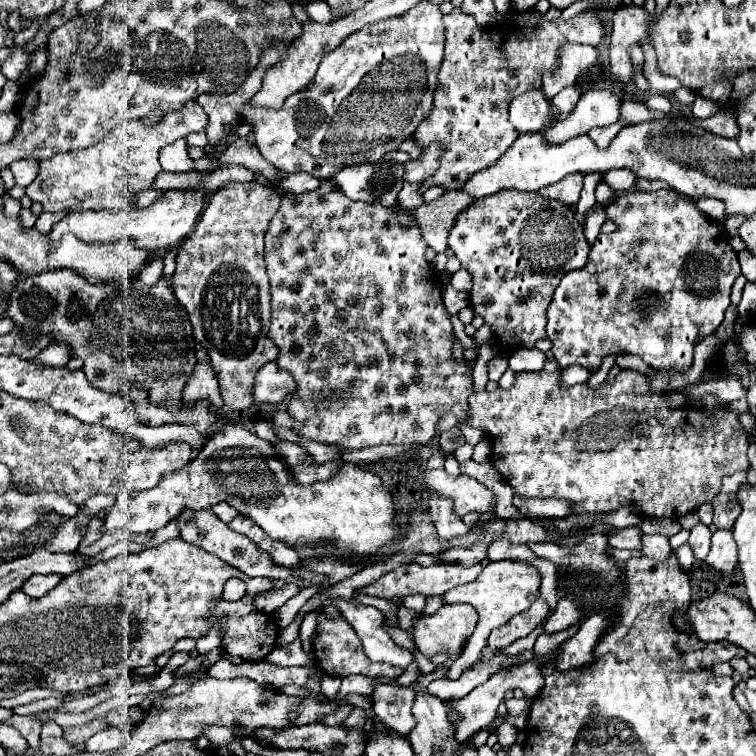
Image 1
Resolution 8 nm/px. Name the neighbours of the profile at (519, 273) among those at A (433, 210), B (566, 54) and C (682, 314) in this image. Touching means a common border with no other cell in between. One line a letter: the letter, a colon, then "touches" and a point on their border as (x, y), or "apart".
A: touches (454, 221)
B: apart
C: touches (558, 285)

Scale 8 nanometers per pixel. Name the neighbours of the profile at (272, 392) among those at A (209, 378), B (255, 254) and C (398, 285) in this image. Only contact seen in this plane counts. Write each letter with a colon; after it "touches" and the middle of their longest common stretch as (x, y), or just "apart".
A: apart
B: touches (255, 376)
C: touches (292, 378)

